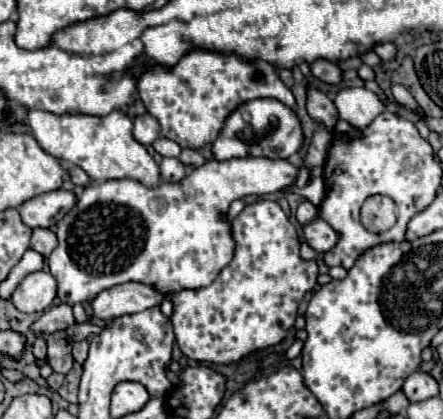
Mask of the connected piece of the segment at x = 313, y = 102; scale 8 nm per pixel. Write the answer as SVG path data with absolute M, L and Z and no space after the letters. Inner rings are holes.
M309 87L309 93L307 93L307 111L309 111L309 115L315 123L323 125L329 131L333 131L333 127L339 119L335 103L325 93L311 89L311 87Z

